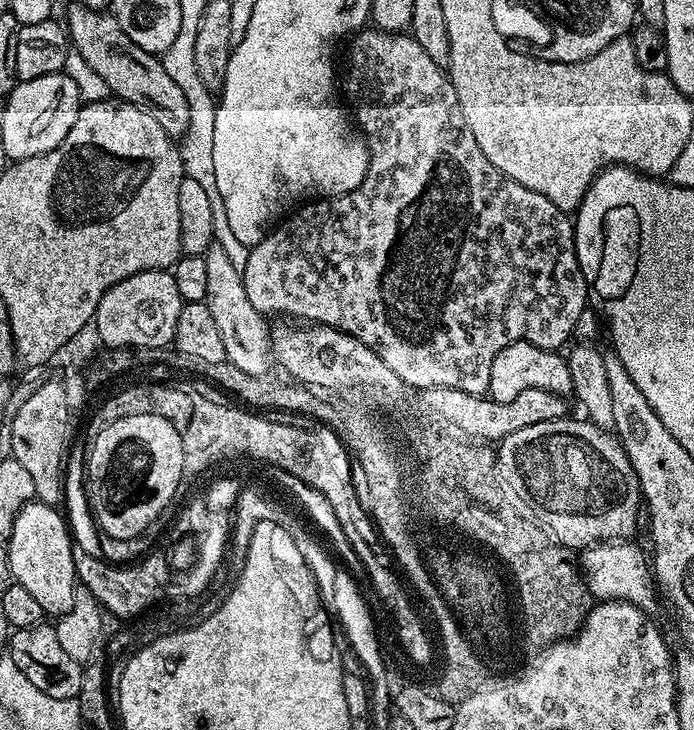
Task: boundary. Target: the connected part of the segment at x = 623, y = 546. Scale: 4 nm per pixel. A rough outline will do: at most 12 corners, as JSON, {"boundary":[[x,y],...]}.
{"boundary":[[597,542],[579,553],[597,601],[645,610],[658,588],[636,542]]}

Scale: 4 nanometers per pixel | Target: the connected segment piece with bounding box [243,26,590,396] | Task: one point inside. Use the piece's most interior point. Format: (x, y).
(439, 261)

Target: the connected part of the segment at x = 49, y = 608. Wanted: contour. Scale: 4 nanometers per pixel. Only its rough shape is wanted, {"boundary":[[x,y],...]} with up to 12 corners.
{"boundary":[[27,504],[6,542],[13,581],[52,618],[78,587],[74,540],[51,504]]}

